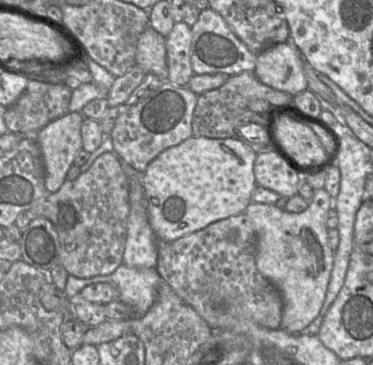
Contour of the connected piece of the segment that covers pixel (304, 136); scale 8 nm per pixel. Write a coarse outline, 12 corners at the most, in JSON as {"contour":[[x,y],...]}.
{"contour":[[287,116],[270,121],[273,143],[297,165],[325,150],[310,127]]}

